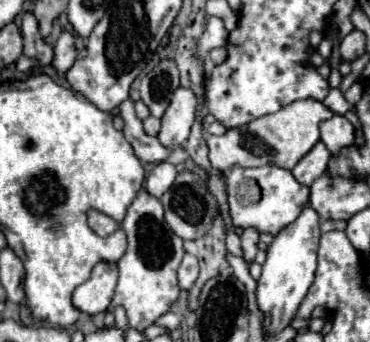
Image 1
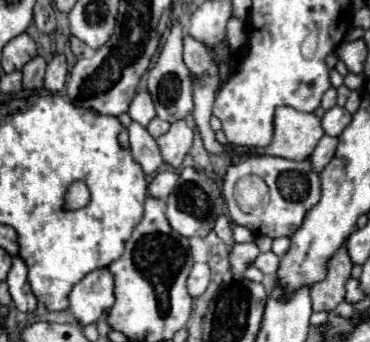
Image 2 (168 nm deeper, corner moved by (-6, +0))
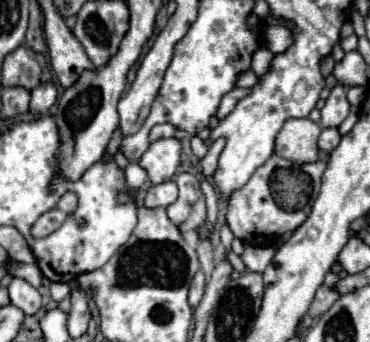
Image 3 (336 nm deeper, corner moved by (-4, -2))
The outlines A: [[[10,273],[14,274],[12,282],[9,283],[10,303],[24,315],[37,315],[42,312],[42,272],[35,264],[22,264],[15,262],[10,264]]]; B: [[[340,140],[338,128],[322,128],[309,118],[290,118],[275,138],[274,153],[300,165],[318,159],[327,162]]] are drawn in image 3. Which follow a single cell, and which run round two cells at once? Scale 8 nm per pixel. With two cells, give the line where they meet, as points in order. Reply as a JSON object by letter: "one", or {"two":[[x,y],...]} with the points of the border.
{"A":{"two":[[15,277],[22,277],[41,290]]},"B":{"two":[[322,128],[317,138],[319,158]]}}

